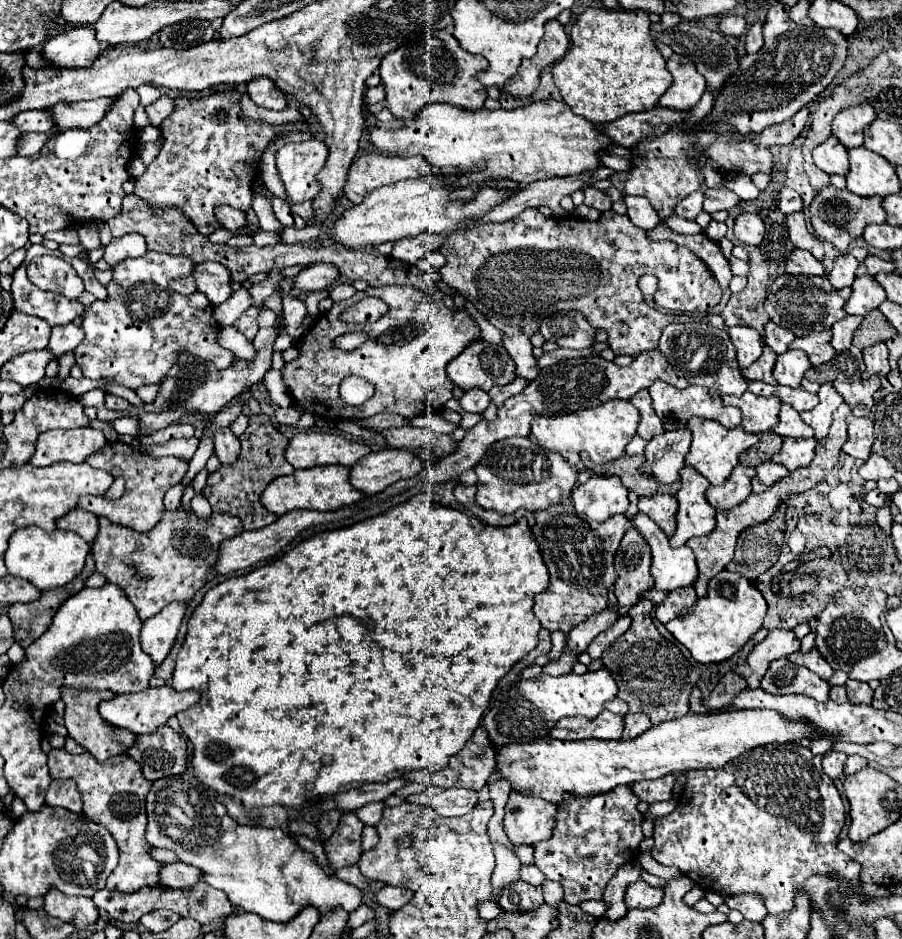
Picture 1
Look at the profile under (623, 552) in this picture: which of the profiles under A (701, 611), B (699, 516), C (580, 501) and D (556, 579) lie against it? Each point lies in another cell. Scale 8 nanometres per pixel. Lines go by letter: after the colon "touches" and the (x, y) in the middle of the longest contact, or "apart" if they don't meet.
A: apart
B: apart
C: apart
D: touches (614, 556)

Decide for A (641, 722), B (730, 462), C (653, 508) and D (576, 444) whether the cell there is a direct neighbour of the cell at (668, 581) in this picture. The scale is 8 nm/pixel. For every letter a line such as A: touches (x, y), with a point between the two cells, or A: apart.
A: apart
B: apart
C: touches (655, 523)
D: apart

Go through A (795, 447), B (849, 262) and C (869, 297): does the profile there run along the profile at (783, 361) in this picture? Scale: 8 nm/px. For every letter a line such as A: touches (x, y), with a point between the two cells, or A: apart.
A: apart
B: apart
C: apart

